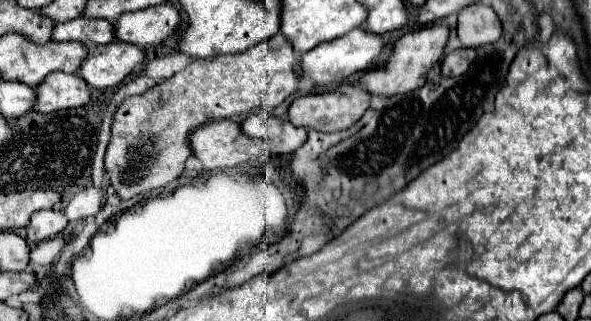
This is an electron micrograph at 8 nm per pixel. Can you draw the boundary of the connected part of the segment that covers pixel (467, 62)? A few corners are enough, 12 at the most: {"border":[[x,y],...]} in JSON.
{"border":[[456,49],[442,59],[442,75],[466,73],[476,57],[474,49]]}

